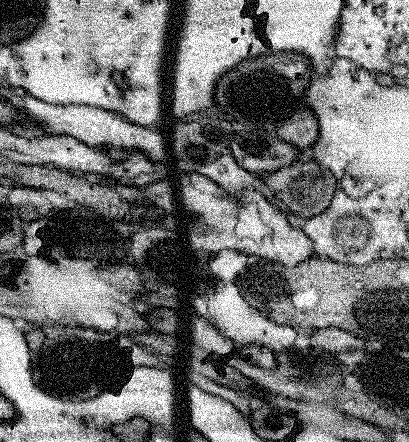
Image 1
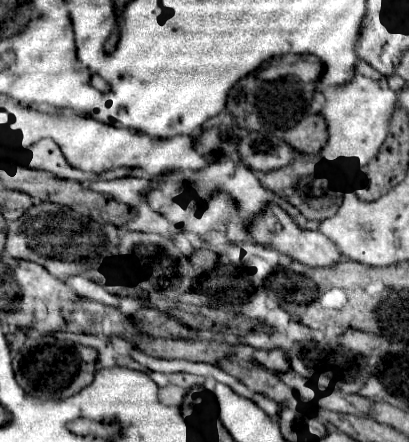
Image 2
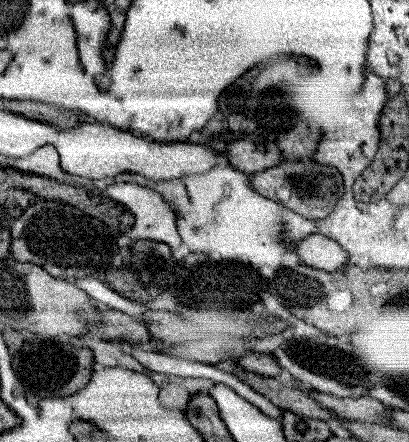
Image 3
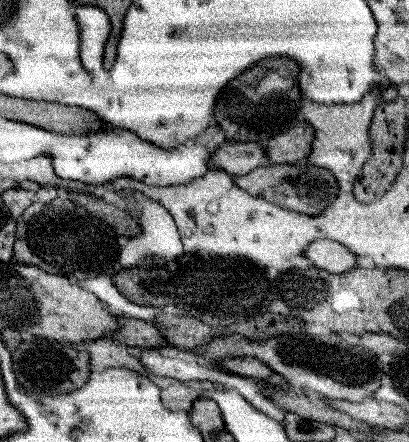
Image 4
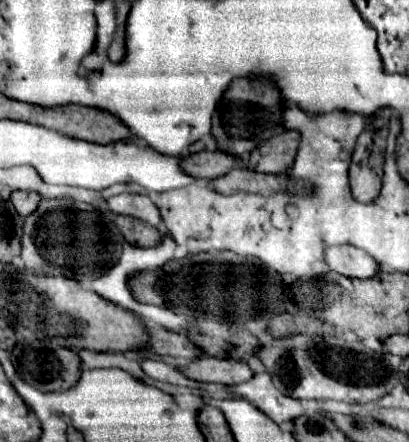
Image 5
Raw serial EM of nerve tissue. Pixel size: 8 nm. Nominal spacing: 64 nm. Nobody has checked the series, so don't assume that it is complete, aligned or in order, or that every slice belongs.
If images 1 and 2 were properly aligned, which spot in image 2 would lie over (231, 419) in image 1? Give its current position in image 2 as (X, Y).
(259, 420)

